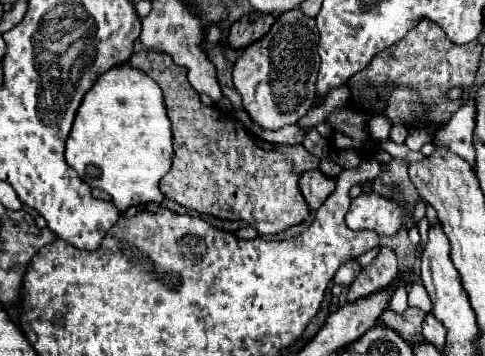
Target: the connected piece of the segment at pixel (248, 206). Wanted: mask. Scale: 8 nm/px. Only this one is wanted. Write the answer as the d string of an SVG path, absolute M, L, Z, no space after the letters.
M138 52L132 54L128 60L134 68L140 68L146 72L152 80L158 82L158 86L164 92L164 104L172 122L172 134L174 134L174 160L170 172L160 180L160 192L200 214L212 214L224 220L246 220L252 228L256 228L260 234L278 234L286 230L288 226L300 224L308 218L310 208L304 200L298 180L306 170L318 168L316 156L312 156L302 144L288 146L288 144L274 144L274 148L266 150L262 148L252 134L244 128L244 124L234 116L232 110L222 110L220 106L204 106L200 102L198 92L194 92L192 84L188 84L186 68L176 66L174 60L164 52Z

